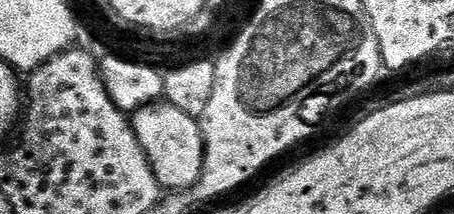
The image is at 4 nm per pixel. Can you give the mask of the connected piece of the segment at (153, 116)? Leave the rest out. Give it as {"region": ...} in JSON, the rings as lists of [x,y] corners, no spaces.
{"region":[[[158,102],[132,113],[131,123],[135,138],[147,154],[149,165],[162,189],[192,188],[205,170],[205,139],[198,117],[183,114],[183,110],[175,110],[175,106],[167,102]]]}

